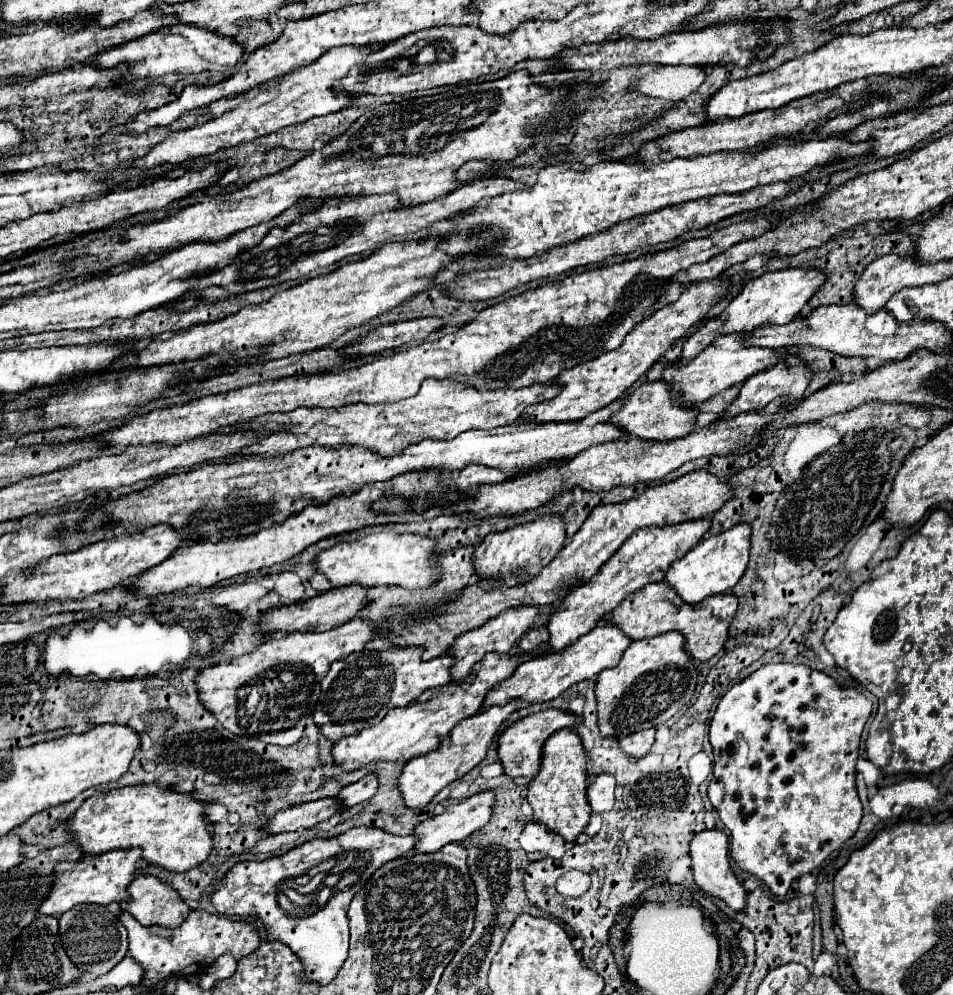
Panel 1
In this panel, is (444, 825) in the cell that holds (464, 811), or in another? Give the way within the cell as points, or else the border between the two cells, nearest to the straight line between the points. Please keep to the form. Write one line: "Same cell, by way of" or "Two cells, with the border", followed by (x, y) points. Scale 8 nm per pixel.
Same cell, by way of (454, 818)

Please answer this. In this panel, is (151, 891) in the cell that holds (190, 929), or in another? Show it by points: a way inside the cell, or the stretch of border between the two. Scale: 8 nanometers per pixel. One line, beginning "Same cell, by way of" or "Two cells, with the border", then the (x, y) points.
Two cells, with the border (121, 908), (127, 910), (142, 925), (162, 927), (179, 927), (188, 918), (190, 911), (193, 911)

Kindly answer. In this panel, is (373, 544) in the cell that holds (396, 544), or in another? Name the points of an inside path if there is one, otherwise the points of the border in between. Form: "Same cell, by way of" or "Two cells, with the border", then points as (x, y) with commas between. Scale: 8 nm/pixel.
Same cell, by way of (383, 541)

